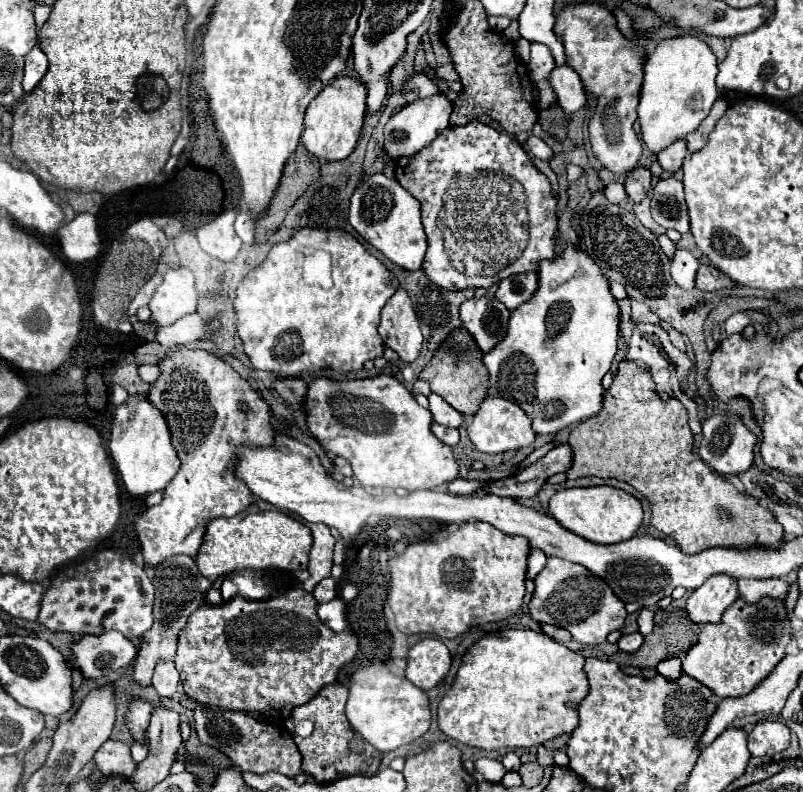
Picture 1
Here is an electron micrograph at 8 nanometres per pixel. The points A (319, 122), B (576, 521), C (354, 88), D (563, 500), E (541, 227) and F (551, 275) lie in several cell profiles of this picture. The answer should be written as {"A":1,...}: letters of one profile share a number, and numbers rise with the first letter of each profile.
{"A":1,"B":2,"C":1,"D":2,"E":3,"F":4}

